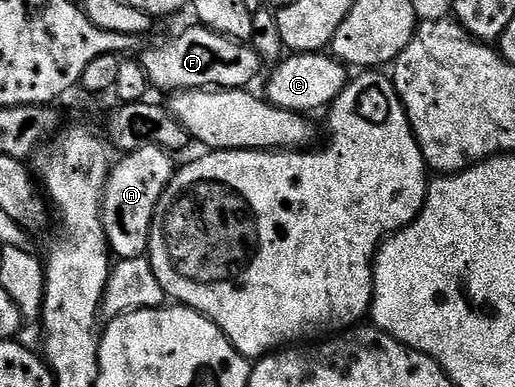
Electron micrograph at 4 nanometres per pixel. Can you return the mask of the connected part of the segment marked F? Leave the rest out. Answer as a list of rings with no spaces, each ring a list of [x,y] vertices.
[[[193,24],[190,30],[182,32],[178,38],[173,38],[170,42],[165,42],[162,46],[146,49],[140,55],[140,64],[145,70],[145,75],[149,77],[150,87],[168,92],[179,90],[240,90],[242,88],[252,87],[252,82],[256,80],[257,73],[263,69],[261,57],[253,50],[252,45],[244,42],[236,42],[234,38],[228,38],[222,34],[216,34],[206,26]]]

